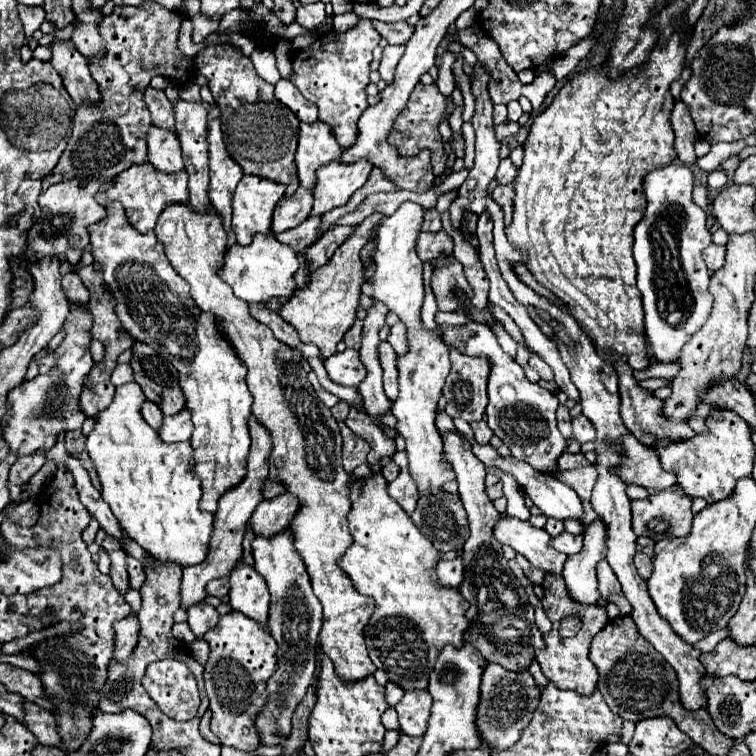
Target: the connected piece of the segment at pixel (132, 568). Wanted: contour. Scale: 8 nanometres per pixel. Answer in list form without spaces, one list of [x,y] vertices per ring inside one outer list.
[[[125,552],[125,554],[126,562],[128,562],[128,574],[130,574],[130,588],[138,590],[138,588],[144,584],[144,580],[146,580],[144,568],[142,568],[142,564],[140,564],[138,560],[134,560],[130,554],[127,552]]]

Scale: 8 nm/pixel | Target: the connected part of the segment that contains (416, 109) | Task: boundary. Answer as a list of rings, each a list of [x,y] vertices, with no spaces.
[[[416,84],[414,92],[410,94],[410,100],[406,104],[406,108],[398,114],[390,134],[388,134],[388,142],[392,146],[396,146],[400,156],[416,156],[420,150],[428,148],[432,152],[432,170],[434,176],[438,176],[444,168],[446,168],[446,154],[442,150],[442,136],[438,134],[438,124],[440,120],[448,114],[448,110],[454,110],[452,100],[446,100],[438,88],[432,86],[424,86],[424,84]]]

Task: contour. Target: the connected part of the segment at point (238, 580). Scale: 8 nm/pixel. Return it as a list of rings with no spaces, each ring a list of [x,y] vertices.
[[[238,562],[230,574],[230,586],[232,608],[266,626],[270,594],[264,578],[252,566]]]

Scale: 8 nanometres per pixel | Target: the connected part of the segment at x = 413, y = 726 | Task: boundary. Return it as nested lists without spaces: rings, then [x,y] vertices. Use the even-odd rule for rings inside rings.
[[[410,690],[396,704],[400,728],[408,736],[422,736],[430,716],[432,696],[426,690]]]

